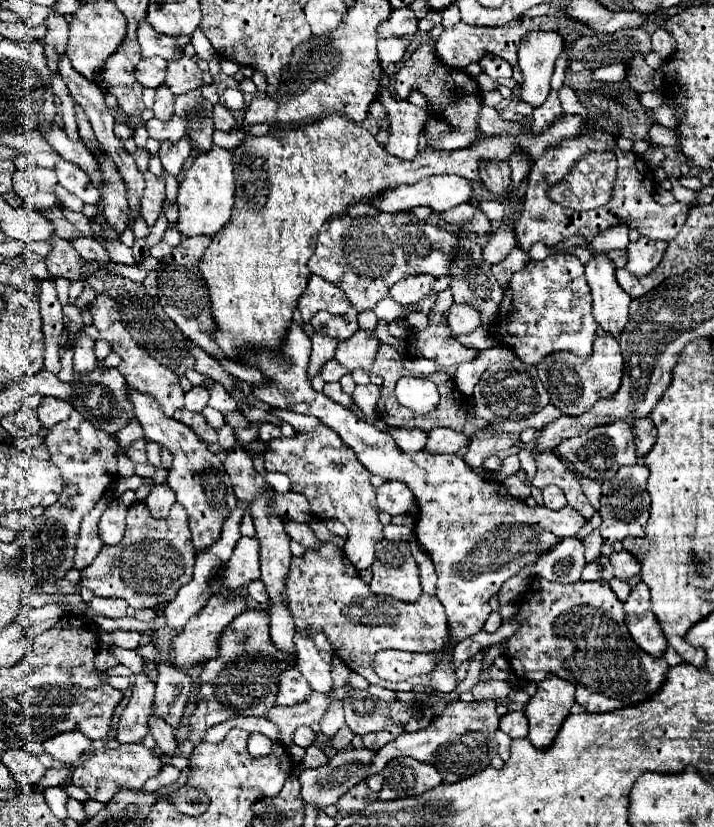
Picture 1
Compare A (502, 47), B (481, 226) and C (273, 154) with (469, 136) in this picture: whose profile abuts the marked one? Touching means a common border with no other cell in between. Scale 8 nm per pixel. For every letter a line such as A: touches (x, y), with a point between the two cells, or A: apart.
A: touches (444, 61)
B: apart
C: touches (454, 149)

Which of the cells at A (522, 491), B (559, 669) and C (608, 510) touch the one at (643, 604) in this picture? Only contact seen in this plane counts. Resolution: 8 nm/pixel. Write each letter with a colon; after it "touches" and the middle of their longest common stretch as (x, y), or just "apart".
A: apart
B: touches (633, 639)
C: apart

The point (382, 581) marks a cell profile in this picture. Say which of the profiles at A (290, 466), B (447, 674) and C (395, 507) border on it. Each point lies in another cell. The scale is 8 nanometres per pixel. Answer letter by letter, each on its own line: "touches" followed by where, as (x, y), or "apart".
A: touches (374, 552)
B: touches (392, 596)
C: apart

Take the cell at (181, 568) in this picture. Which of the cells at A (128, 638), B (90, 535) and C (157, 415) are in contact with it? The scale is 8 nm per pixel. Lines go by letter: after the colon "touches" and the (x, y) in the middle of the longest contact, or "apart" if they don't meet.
A: apart
B: touches (93, 559)
C: touches (187, 524)

